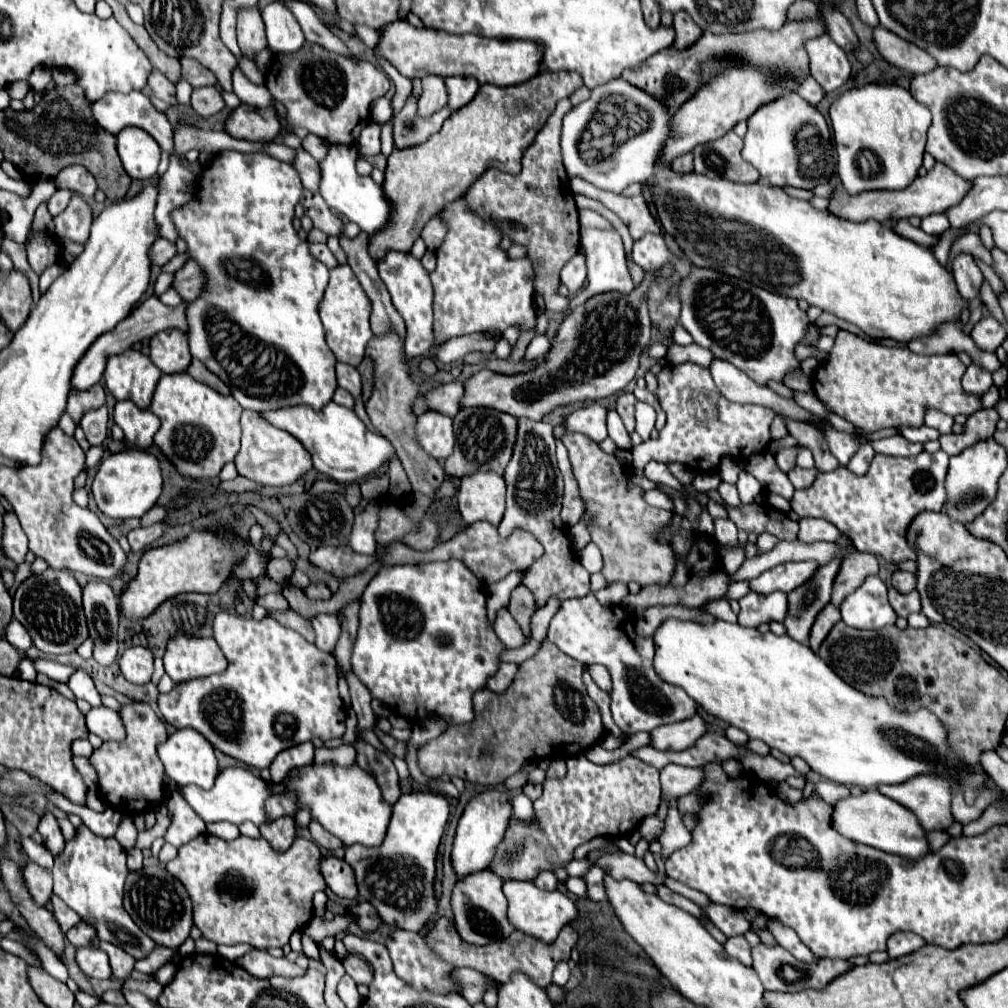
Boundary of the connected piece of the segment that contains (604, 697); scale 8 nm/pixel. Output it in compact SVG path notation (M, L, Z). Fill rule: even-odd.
M584 673L584 683L586 683L586 687L588 687L590 697L600 705L600 711L602 711L602 719L604 719L606 731L608 731L608 733L612 733L612 735L624 735L624 733L614 725L614 721L612 721L612 715L610 715L610 695L608 695L606 691L598 689L598 687L596 687L596 683L590 679L590 675L588 675L588 673Z

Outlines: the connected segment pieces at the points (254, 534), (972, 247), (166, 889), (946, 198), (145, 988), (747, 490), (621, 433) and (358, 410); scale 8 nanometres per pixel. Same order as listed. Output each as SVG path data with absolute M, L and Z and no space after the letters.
M259 524L252 526L249 532L249 536L254 547L258 549L262 555L269 556L269 552L266 551L260 544L263 536L263 528Z
M967 233L952 245L948 263L945 266L948 271L952 272L952 261L954 257L956 257L958 253L965 251L992 267L993 259L991 253L984 247L979 236L975 233Z
M144 867L132 871L124 887L124 909L130 913L134 923L150 935L158 945L178 949L192 929L192 903L184 885L172 877L164 867Z
M936 163L936 167L932 171L928 171L924 177L916 177L910 183L910 187L906 187L902 191L862 191L858 195L850 195L842 187L842 181L836 177L828 211L832 215L838 215L840 219L848 219L848 221L876 219L880 223L888 221L888 219L908 219L912 215L926 217L932 213L944 213L948 207L960 203L960 199L966 195L968 189L970 189L970 181L958 177L954 171L950 171L942 163Z
M128 979L124 983L126 989L134 989L134 991L140 991L144 993L148 999L156 1001L160 997L160 993L164 991L164 985L160 985L158 981L136 981L136 979Z
M746 471L740 473L740 479L738 479L736 485L738 485L738 493L740 493L742 503L752 503L754 497L764 491L762 485L760 485L760 481L756 477L752 477L750 473L746 473Z
M608 409L606 425L608 425L608 437L610 437L614 443L618 443L620 449L632 449L632 445L630 445L630 437L628 437L628 431L624 429L622 419L620 419L620 415L616 413L616 409Z
M336 363L336 377L338 377L338 385L344 387L346 391L350 391L350 393L354 395L354 411L358 417L364 421L366 427L368 427L370 431L381 435L381 433L372 426L365 411L362 397L362 385L360 385L360 375L358 375L358 371L356 371L352 365L348 365L348 363Z

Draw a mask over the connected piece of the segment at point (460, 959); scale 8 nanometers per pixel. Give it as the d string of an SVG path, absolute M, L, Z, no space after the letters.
M440 917L438 921L434 921L434 925L430 929L426 929L422 933L422 937L426 939L426 945L436 953L440 955L442 961L454 965L454 967L472 967L476 971L482 971L484 975L488 977L494 977L498 983L506 983L510 981L510 975L512 971L522 971L524 975L528 975L532 979L532 983L536 983L538 987L546 987L552 983L552 971L556 967L558 961L568 961L570 959L570 951L572 947L576 945L578 941L578 933L574 931L574 927L566 925L558 939L554 943L542 943L540 939L534 939L534 937L528 937L526 933L520 933L520 931L514 931L512 935L508 935L506 939L498 941L498 943L490 943L490 945L470 945L466 943L454 923L448 919L448 917Z

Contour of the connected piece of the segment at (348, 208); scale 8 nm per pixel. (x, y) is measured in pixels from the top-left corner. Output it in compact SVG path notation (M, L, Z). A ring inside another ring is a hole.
M330 145L330 151L324 161L320 161L322 171L322 197L330 209L344 215L348 221L356 223L368 235L382 231L390 223L392 215L392 201L386 197L384 187L376 183L372 177L358 175L354 163L358 159L358 151L354 145Z

